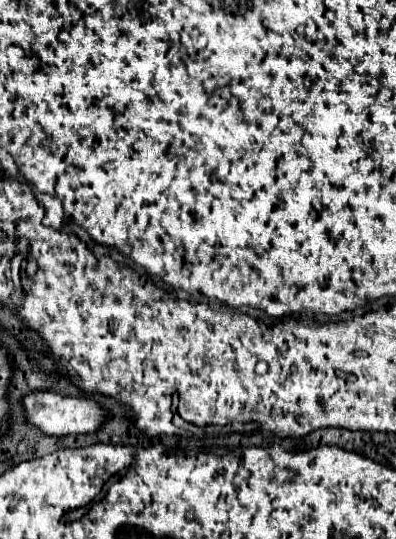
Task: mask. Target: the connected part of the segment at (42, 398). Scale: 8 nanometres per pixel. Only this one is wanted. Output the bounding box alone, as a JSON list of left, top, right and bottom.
[21,390,105,436]

